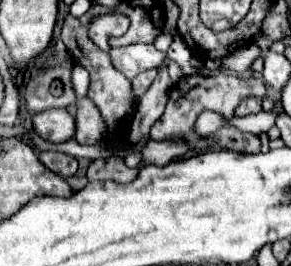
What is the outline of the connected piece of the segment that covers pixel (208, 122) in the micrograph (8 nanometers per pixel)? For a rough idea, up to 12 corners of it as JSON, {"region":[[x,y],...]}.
{"region":[[202,112],[196,120],[200,136],[216,132],[224,120],[216,112]]}

